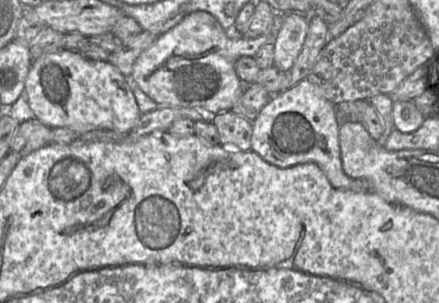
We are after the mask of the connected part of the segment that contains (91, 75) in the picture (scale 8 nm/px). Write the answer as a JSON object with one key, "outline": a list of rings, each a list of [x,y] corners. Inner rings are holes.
{"outline":[[[67,49],[43,54],[32,62],[25,80],[25,96],[37,120],[51,128],[64,127],[75,132],[108,129],[128,133],[142,115],[126,77],[113,64],[89,60],[77,51]]]}

